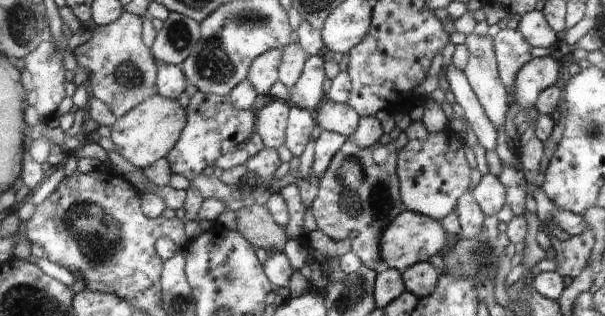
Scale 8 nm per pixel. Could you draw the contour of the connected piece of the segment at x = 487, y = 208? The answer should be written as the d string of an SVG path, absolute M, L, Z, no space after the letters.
M487 173L471 192L485 217L498 213L506 203L506 188L498 176Z

